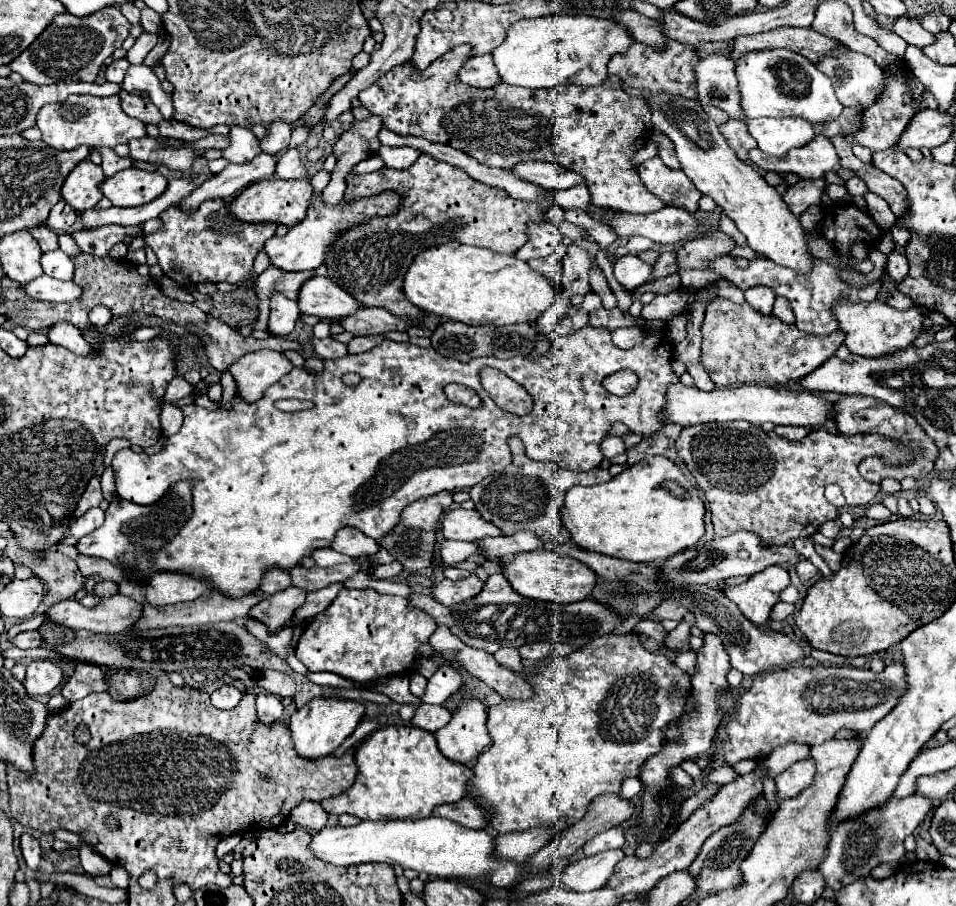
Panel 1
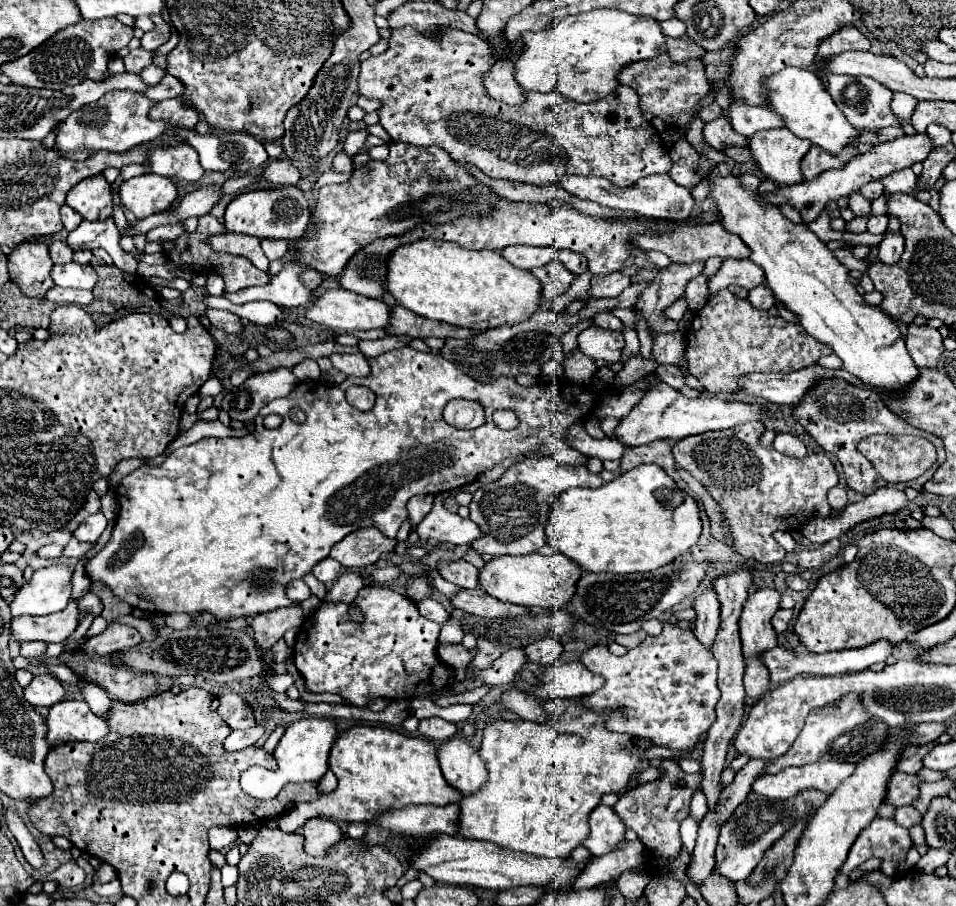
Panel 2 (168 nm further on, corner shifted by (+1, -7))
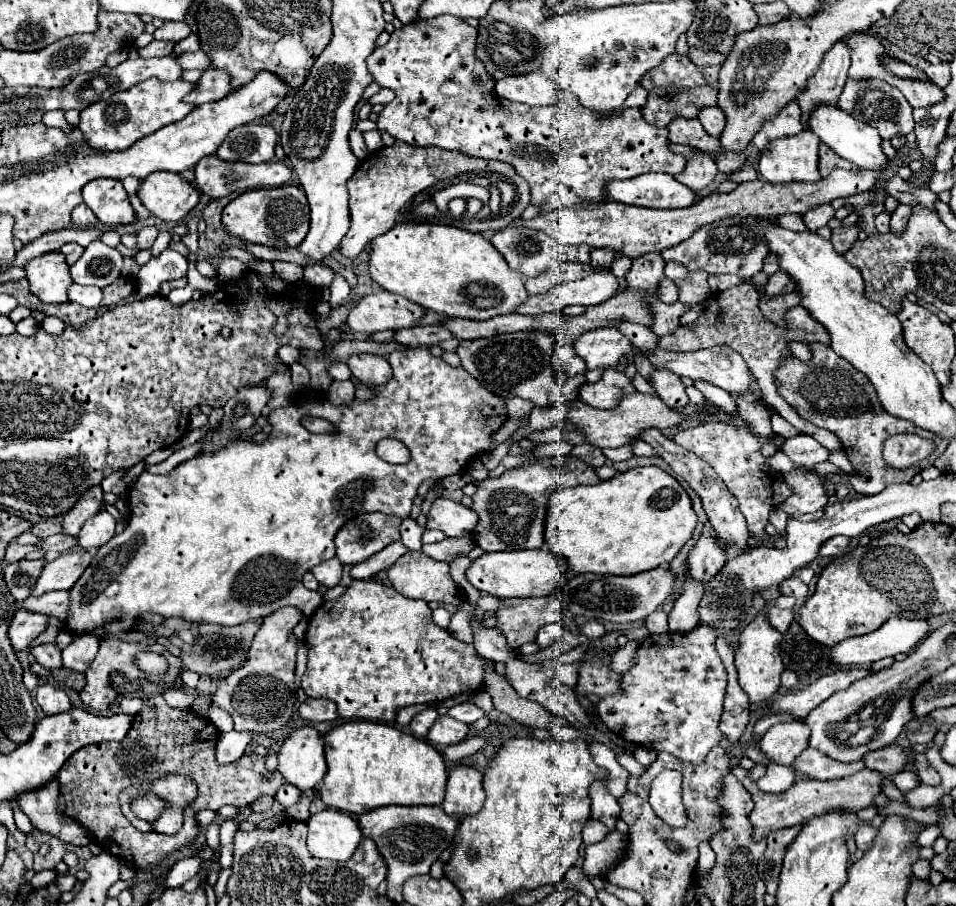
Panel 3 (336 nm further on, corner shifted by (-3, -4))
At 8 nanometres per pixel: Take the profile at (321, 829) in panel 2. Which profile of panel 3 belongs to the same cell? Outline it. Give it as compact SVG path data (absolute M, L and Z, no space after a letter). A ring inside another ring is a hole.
M324 809L308 819L308 851L312 857L348 861L362 839L358 823L336 809Z

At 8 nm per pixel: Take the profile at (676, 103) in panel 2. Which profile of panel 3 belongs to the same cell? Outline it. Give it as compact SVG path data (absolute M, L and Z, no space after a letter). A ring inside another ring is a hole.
M672 53L670 57L666 57L666 61L662 61L658 69L652 69L652 73L650 75L646 73L646 77L642 77L640 81L640 85L646 91L654 87L682 89L682 87L696 87L704 83L706 81L700 69L688 57L682 57L678 53Z

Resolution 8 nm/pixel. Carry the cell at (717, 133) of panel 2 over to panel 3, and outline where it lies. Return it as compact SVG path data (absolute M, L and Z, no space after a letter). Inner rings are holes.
M706 107L706 109L700 109L698 113L698 121L702 123L704 131L712 137L720 137L724 125L726 125L726 117L724 113L718 109L718 107Z

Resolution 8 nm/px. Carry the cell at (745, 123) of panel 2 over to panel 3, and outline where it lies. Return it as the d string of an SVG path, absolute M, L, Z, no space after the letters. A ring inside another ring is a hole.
M796 101L788 103L774 119L766 121L760 129L760 133L756 133L756 137L752 139L752 143L756 145L758 151L764 151L764 147L780 137L790 137L790 135L798 135L802 131L802 123L800 123L800 107Z

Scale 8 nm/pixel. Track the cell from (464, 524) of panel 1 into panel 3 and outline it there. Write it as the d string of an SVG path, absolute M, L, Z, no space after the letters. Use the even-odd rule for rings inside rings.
M438 497L428 511L426 529L440 529L448 537L464 537L474 529L476 523L478 515L470 507L464 507L452 499Z

